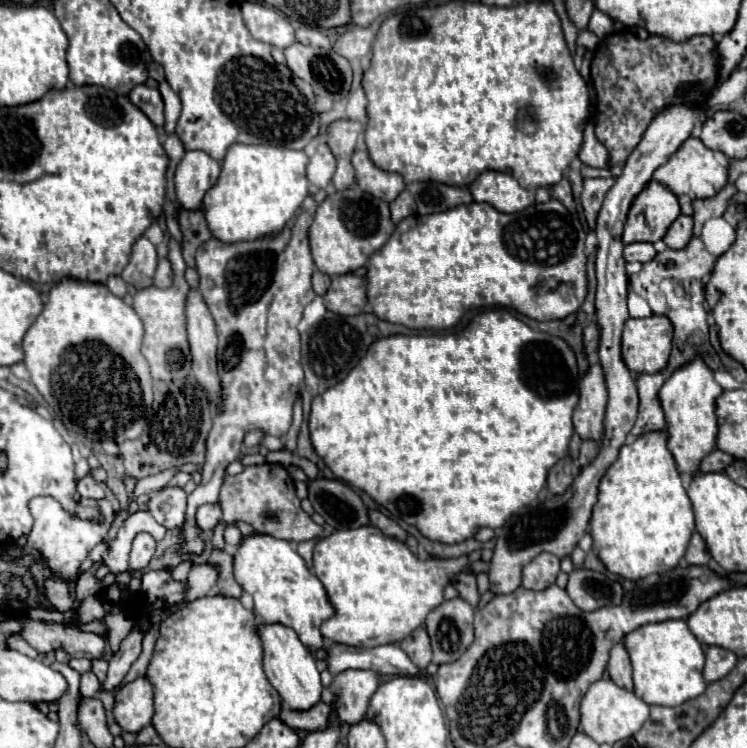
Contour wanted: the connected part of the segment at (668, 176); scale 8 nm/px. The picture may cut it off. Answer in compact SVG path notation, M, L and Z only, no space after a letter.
M688 138L670 156L670 160L654 172L654 180L668 186L676 196L688 194L692 200L710 198L710 196L718 194L726 186L726 182L728 182L728 166L730 166L730 160L722 152L706 148L698 138Z

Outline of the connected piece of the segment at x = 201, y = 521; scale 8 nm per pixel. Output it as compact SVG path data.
M202 504L196 510L194 520L200 530L214 530L214 526L222 520L222 510L218 504Z

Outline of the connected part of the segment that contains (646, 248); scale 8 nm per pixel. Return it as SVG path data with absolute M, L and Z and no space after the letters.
M646 242L628 244L624 248L624 260L626 262L634 262L634 260L638 260L638 262L650 262L654 256L656 256L654 246L652 244L646 244Z

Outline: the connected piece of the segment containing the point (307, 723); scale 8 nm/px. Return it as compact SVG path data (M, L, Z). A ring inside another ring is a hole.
M324 702L316 704L316 708L310 708L308 712L292 712L292 710L282 710L280 712L280 720L284 720L290 728L296 730L326 730L330 724L330 716L332 716L332 708Z

